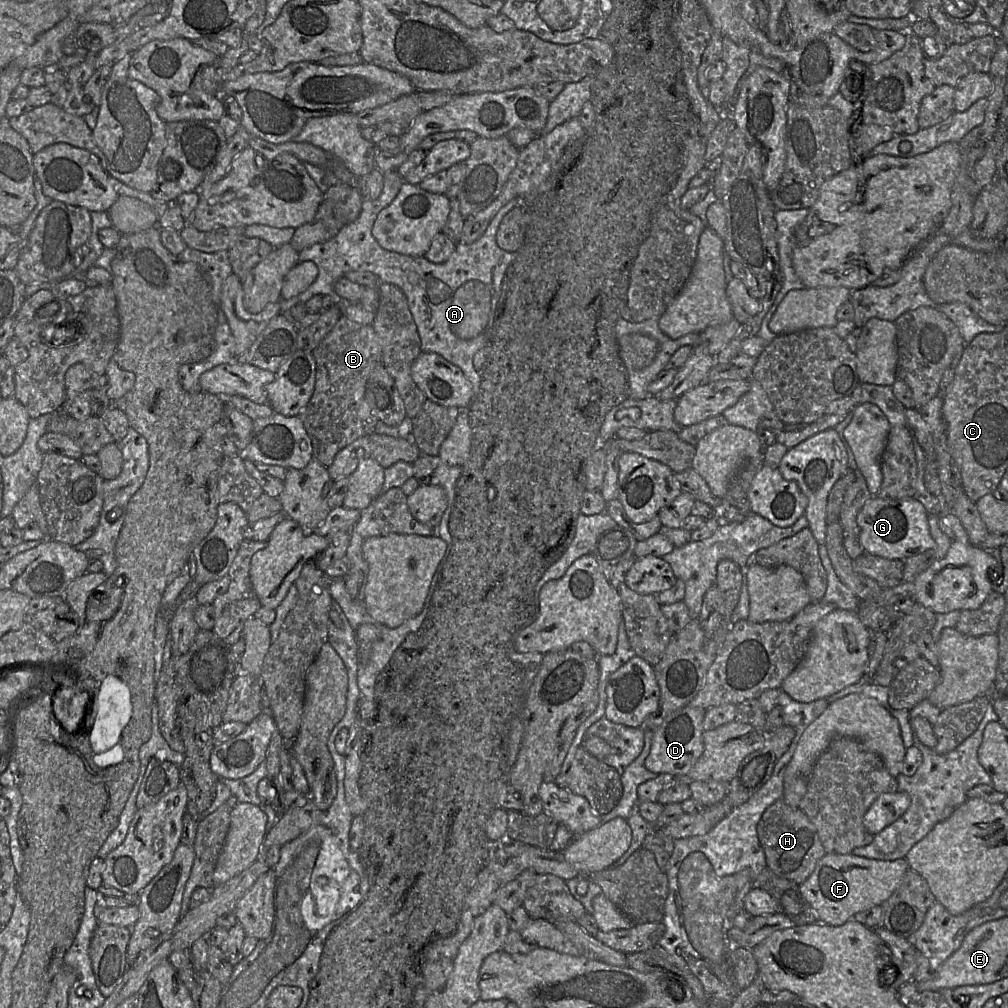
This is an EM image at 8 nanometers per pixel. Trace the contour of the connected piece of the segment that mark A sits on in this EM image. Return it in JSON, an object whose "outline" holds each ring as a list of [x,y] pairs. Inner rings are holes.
{"outline":[[[397,171],[384,173],[384,186],[380,196],[375,199],[364,199],[359,217],[342,227],[339,233],[323,243],[309,246],[299,252],[299,263],[313,261],[319,269],[315,281],[302,293],[290,299],[280,300],[280,314],[287,313],[299,303],[306,303],[314,295],[329,295],[333,304],[340,308],[344,315],[344,309],[351,304],[341,298],[334,291],[334,283],[350,271],[368,271],[376,275],[381,283],[389,283],[402,290],[407,298],[408,306],[416,323],[421,340],[421,351],[436,353],[459,367],[473,386],[474,397],[481,387],[481,373],[474,368],[473,359],[475,354],[491,342],[493,336],[493,321],[495,319],[497,303],[500,296],[501,286],[508,267],[515,260],[516,253],[501,249],[496,243],[496,233],[503,217],[513,208],[521,206],[521,199],[513,199],[498,210],[492,218],[484,234],[471,244],[456,243],[456,249],[450,258],[440,264],[435,264],[422,257],[412,257],[383,249],[372,235],[374,222],[382,209],[387,207],[397,196],[404,178]]]}

